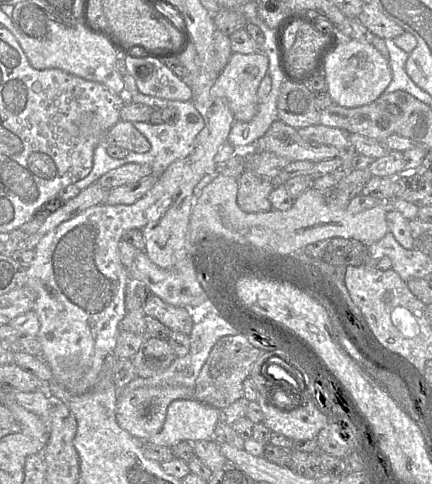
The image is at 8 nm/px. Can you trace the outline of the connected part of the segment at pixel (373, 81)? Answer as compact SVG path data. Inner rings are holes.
M344 38L338 47L325 60L324 70L327 92L337 105L357 108L377 100L392 80L389 60L373 44Z

